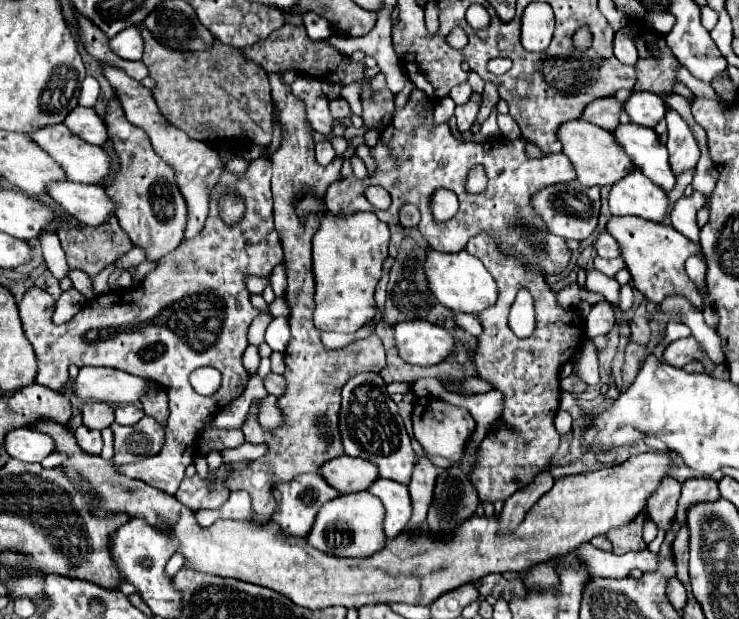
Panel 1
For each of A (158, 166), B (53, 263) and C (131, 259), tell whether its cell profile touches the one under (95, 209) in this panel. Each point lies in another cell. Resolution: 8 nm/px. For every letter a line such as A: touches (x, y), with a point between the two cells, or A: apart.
A: touches (109, 199)
B: apart
C: apart

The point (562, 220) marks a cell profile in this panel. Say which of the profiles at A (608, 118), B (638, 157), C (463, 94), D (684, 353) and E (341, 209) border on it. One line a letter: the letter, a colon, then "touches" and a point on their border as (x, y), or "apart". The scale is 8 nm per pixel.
A: apart
B: apart
C: apart
D: apart
E: touches (539, 216)

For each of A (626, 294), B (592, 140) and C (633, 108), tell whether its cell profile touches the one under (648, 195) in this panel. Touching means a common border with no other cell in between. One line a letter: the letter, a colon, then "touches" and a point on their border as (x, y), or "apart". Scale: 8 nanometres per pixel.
A: apart
B: touches (622, 177)
C: apart

